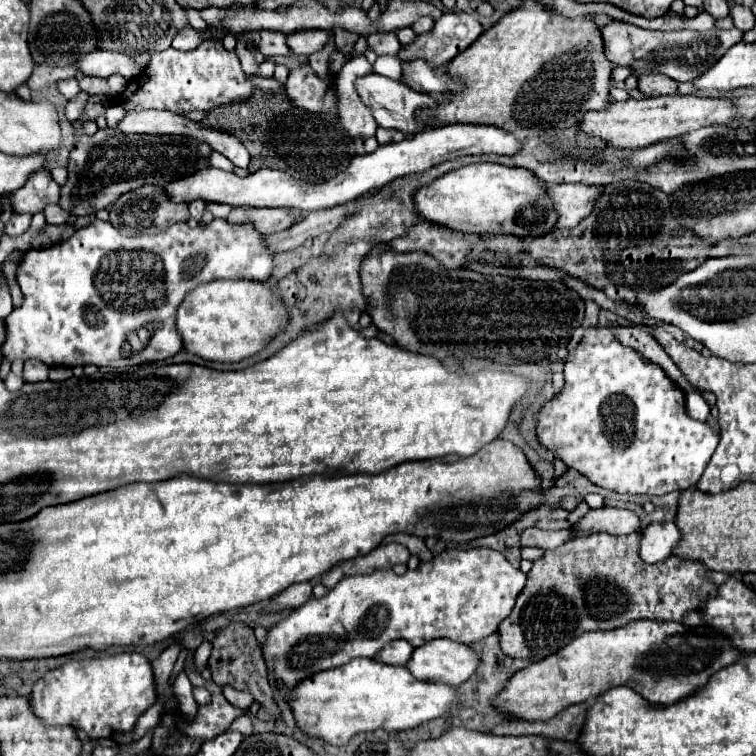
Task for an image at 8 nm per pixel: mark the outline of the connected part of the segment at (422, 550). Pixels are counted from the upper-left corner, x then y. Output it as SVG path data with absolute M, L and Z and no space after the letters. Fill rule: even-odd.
M395 533L395 535L386 536L382 543L383 545L389 543L389 541L397 541L401 545L405 545L409 549L411 555L417 555L421 561L427 561L427 559L433 559L431 551L425 547L425 541L421 537L415 537L415 535L409 535L409 533Z

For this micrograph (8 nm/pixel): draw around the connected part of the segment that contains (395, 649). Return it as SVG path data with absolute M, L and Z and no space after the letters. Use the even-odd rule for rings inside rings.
M397 639L393 643L387 643L377 653L377 659L387 665L405 665L411 657L411 651L413 651L413 647L409 643L405 643L405 639Z

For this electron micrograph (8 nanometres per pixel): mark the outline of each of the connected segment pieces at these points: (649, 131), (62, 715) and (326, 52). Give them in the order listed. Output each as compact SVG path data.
M691 95L645 97L645 99L611 101L605 109L587 111L577 129L589 137L599 137L611 147L639 149L667 139L675 139L693 129L729 123L731 115L733 115L733 107L725 99L707 99L707 97L691 97Z
M121 653L101 659L69 661L59 669L45 673L29 695L35 717L45 725L69 725L81 729L91 739L109 737L109 733L129 733L137 719L157 701L155 679L149 661L139 653Z
M331 35L331 41L329 41L319 53L313 53L313 55L309 57L309 65L313 67L313 71L317 71L317 75L329 77L329 75L327 75L327 61L329 61L329 57L331 57L333 51L335 51L335 39L333 39L333 35Z

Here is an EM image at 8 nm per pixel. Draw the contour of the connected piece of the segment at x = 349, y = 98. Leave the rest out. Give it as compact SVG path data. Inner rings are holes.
M359 55L359 57L353 57L341 69L341 73L335 77L335 87L337 87L337 97L339 97L337 115L339 115L341 125L353 137L357 137L357 135L371 137L371 135L375 135L375 129L377 129L377 123L371 117L371 111L363 105L363 101L359 99L359 95L355 91L357 77L363 77L371 71L373 71L373 67L369 65L369 61L363 55Z

